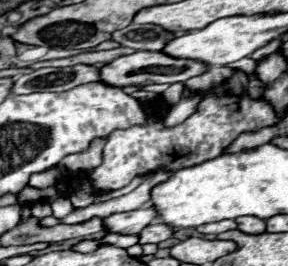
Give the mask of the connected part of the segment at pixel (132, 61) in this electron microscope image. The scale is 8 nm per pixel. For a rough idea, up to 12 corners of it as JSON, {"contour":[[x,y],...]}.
{"contour":[[136,51],[100,69],[114,87],[182,83],[208,71],[200,61]]}

